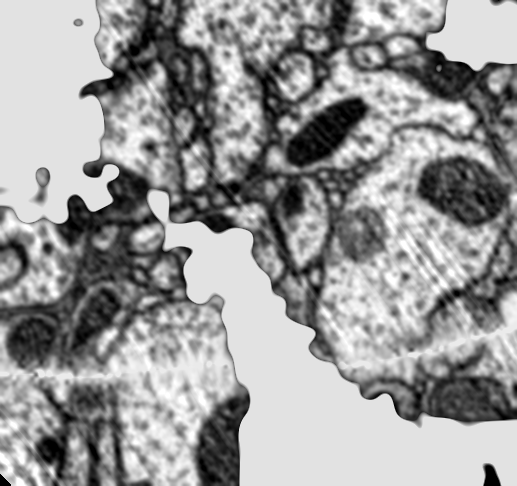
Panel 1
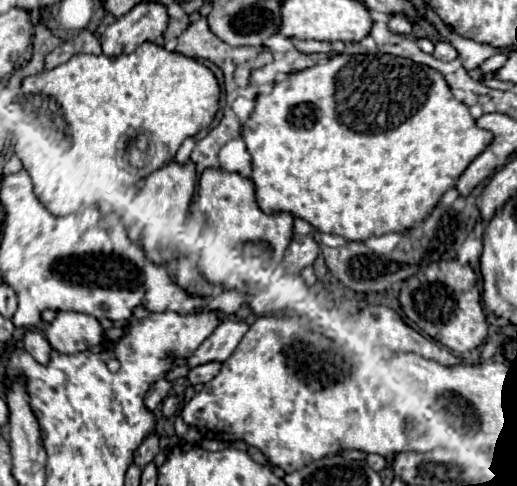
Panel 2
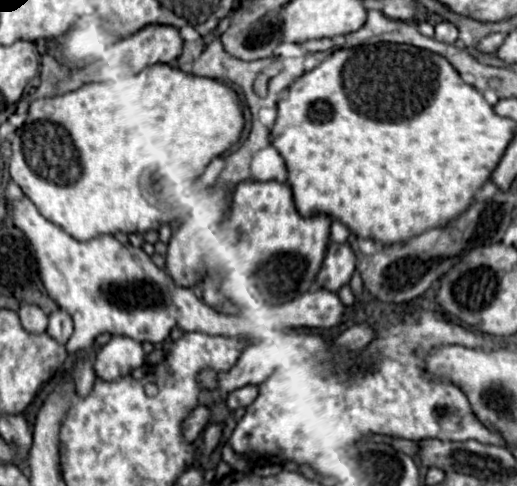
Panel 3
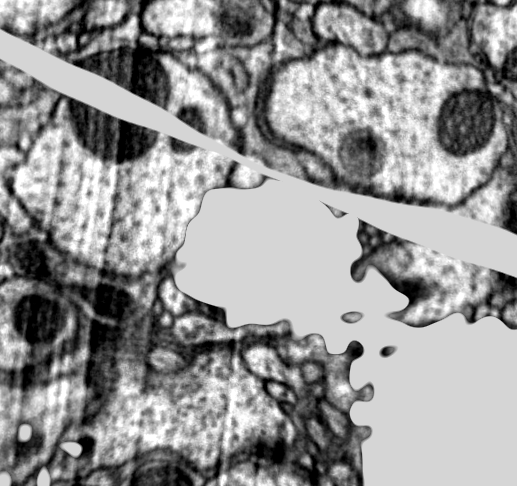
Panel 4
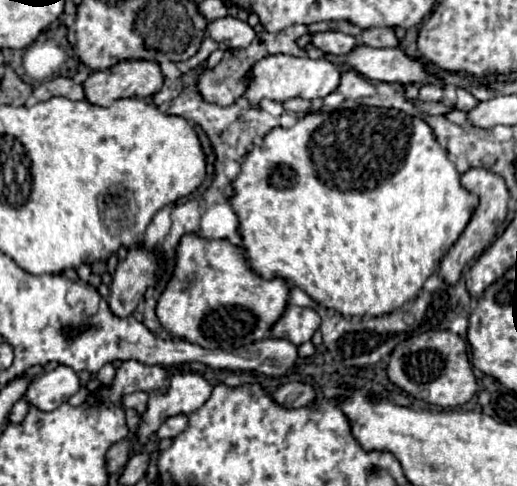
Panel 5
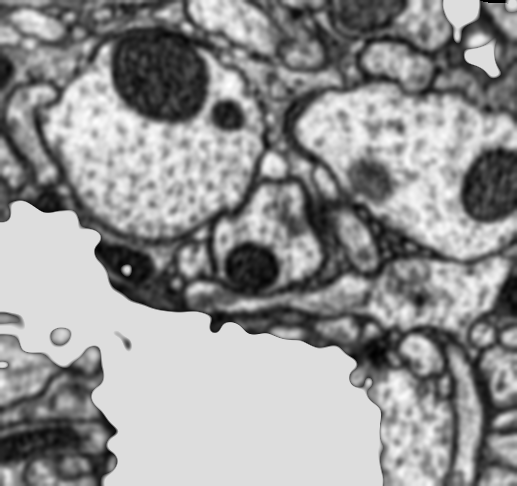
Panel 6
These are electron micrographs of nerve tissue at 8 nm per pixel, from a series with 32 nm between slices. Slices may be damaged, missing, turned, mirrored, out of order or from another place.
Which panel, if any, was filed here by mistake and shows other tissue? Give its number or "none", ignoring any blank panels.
none

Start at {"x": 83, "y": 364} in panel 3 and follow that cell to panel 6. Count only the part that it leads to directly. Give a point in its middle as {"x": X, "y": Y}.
{"x": 444, "y": 384}

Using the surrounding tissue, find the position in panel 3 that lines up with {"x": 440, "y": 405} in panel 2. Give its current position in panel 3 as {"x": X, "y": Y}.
{"x": 488, "y": 396}

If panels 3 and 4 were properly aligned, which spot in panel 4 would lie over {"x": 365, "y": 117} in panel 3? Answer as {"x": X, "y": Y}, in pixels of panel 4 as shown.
{"x": 143, "y": 151}

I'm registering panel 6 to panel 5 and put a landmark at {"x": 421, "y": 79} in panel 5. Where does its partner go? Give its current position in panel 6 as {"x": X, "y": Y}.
{"x": 114, "y": 1}

